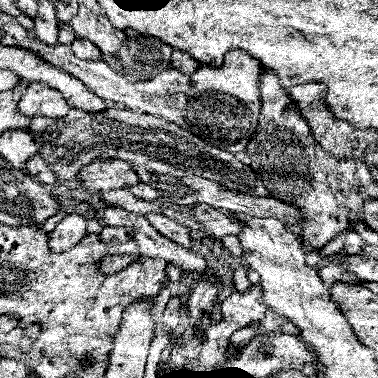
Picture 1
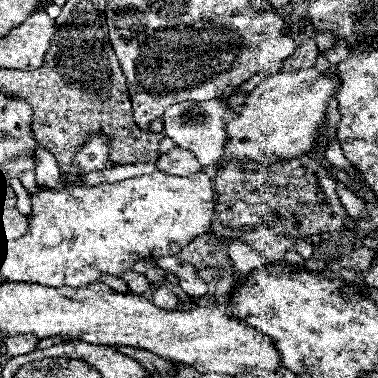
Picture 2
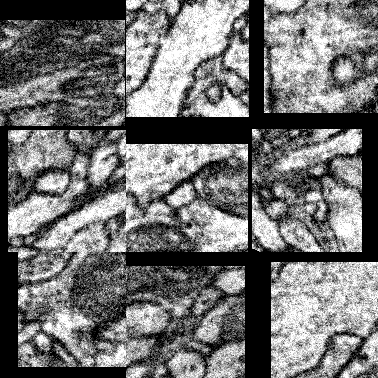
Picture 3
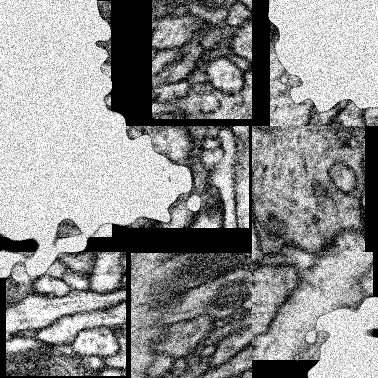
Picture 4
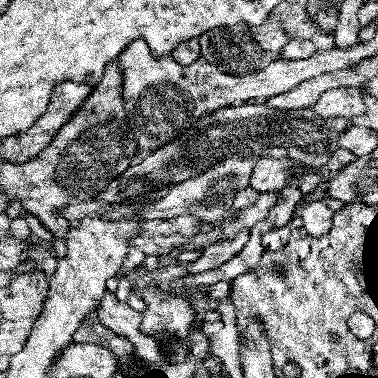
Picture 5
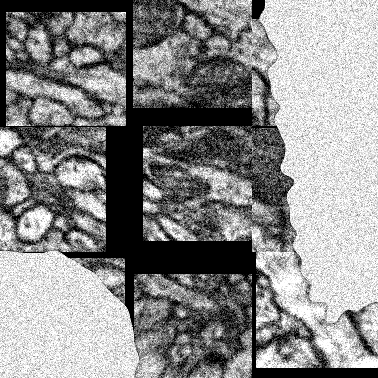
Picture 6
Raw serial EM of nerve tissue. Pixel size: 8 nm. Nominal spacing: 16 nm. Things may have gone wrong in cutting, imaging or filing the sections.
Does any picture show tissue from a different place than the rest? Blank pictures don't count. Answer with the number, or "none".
2

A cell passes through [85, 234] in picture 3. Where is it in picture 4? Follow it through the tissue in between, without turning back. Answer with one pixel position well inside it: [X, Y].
[102, 342]

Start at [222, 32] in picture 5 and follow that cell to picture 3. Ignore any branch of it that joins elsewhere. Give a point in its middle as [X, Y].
[238, 186]

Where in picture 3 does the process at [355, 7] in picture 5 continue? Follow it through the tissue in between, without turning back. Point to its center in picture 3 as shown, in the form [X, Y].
[104, 163]

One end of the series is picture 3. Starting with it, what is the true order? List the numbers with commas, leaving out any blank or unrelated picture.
3, 6, 1, 4, 5

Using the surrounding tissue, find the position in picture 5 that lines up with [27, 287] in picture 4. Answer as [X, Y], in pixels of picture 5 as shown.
[273, 53]

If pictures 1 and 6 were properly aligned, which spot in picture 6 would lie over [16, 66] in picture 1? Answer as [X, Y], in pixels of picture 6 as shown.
[15, 84]

